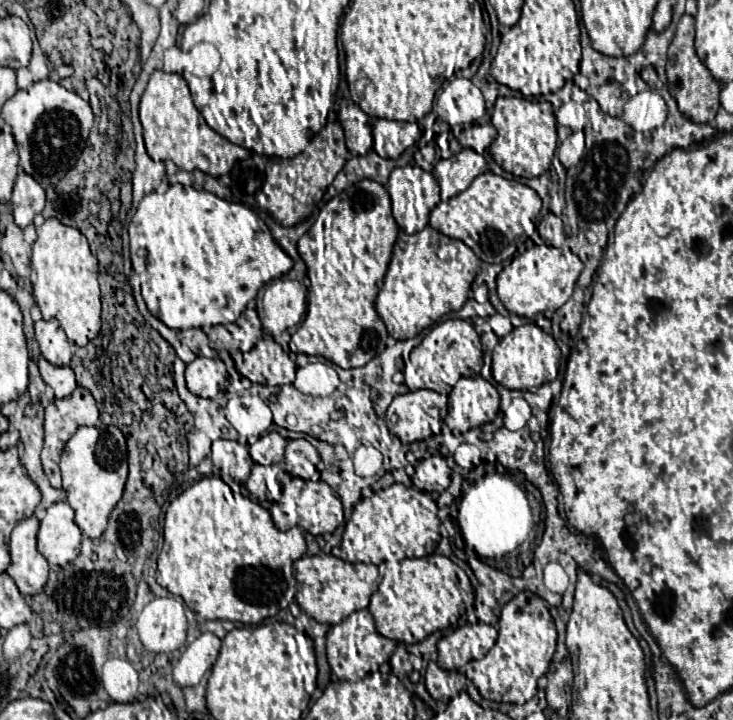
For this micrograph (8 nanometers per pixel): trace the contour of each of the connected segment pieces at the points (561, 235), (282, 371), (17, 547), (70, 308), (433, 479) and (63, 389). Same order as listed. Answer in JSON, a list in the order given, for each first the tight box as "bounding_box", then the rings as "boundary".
[{"bounding_box":[537,213,566,248],"boundary":[[[548,213],[537,226],[537,231],[546,244],[560,248],[566,238],[563,228],[561,218]]]},{"bounding_box":[238,338,296,385],"boundary":[[[262,338],[238,363],[238,371],[252,383],[286,385],[294,383],[296,363],[271,338]]]},{"bounding_box":[6,515,48,595],"boundary":[[[30,515],[12,531],[10,537],[10,567],[6,573],[14,579],[22,595],[36,595],[44,589],[48,579],[48,561],[36,549],[36,535],[40,529],[40,521],[36,515]]]},{"bounding_box":[32,219,100,347],"boundary":[[[46,219],[44,225],[38,227],[38,239],[32,247],[32,269],[36,273],[34,299],[42,311],[42,317],[46,321],[58,319],[58,323],[66,331],[66,337],[74,345],[78,347],[88,345],[100,331],[100,289],[98,289],[98,261],[90,253],[86,237],[78,229],[62,225],[58,219]]]},{"bounding_box":[412,455,451,491],"boundary":[[[432,455],[420,460],[415,466],[415,474],[412,476],[413,485],[422,491],[445,491],[451,483],[451,469],[442,455]]]},{"bounding_box":[38,359,76,399],"boundary":[[[40,359],[38,367],[44,383],[52,387],[56,399],[64,399],[72,395],[72,391],[76,389],[76,379],[70,367],[52,367],[52,363],[48,363],[46,359]]]}]

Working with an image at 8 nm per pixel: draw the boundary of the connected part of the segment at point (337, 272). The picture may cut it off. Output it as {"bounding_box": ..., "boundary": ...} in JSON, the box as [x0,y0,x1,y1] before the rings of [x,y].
{"bounding_box":[290,179,398,369],"boundary":[[[362,179],[354,183],[352,187],[344,189],[330,203],[322,207],[310,231],[297,243],[300,256],[304,259],[304,263],[308,263],[310,289],[308,289],[306,319],[300,325],[300,329],[292,335],[292,341],[290,341],[290,349],[294,353],[320,355],[342,369],[352,369],[352,367],[366,365],[372,357],[384,351],[388,333],[386,333],[384,321],[374,309],[374,301],[384,281],[396,237],[398,237],[398,225],[392,217],[390,195],[384,189],[384,185],[372,179]]]}

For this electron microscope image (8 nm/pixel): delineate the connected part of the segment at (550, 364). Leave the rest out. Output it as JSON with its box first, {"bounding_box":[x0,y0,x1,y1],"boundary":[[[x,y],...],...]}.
{"bounding_box":[492,323,560,391],"boundary":[[[526,323],[506,337],[500,339],[500,343],[492,351],[492,375],[494,379],[504,385],[506,389],[520,389],[526,391],[536,385],[544,385],[558,375],[558,363],[560,363],[560,349],[554,341],[554,337],[546,331],[542,331],[534,323]]]}

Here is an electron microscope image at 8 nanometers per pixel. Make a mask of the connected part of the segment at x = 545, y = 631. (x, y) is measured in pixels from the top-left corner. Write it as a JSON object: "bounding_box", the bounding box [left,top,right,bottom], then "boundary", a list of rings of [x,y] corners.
{"bounding_box":[464,591,556,703],"boundary":[[[520,591],[516,597],[512,597],[504,607],[498,621],[498,639],[496,645],[478,661],[470,661],[464,665],[464,675],[478,687],[480,695],[484,699],[496,701],[496,703],[526,703],[536,695],[536,681],[542,677],[552,661],[552,655],[556,651],[556,625],[546,609],[544,601],[532,593],[532,591]]]}

